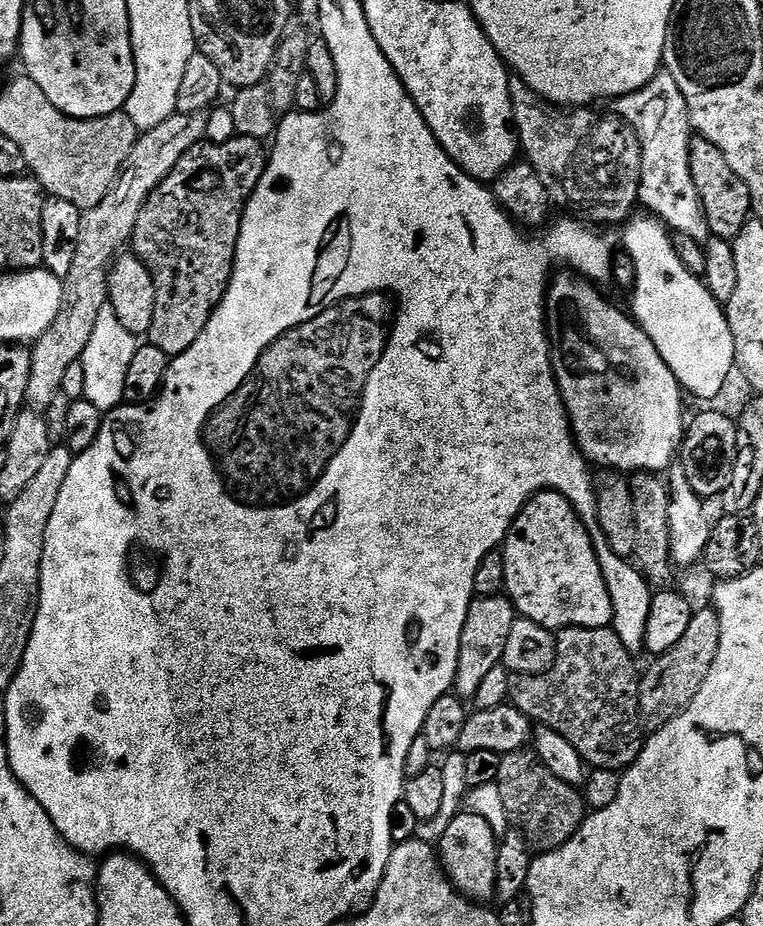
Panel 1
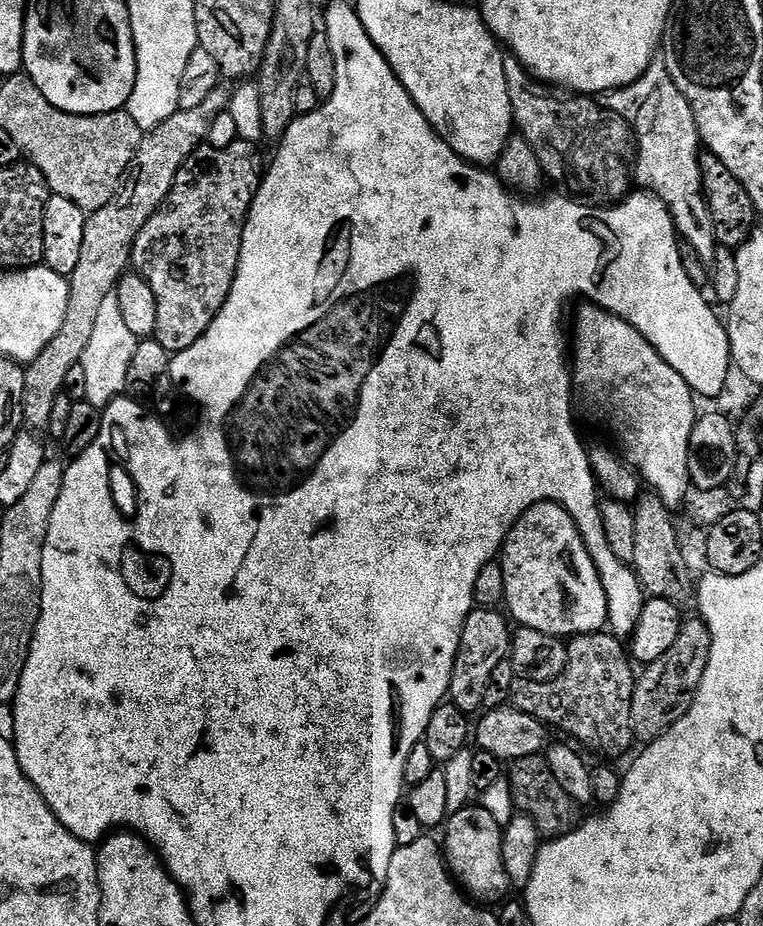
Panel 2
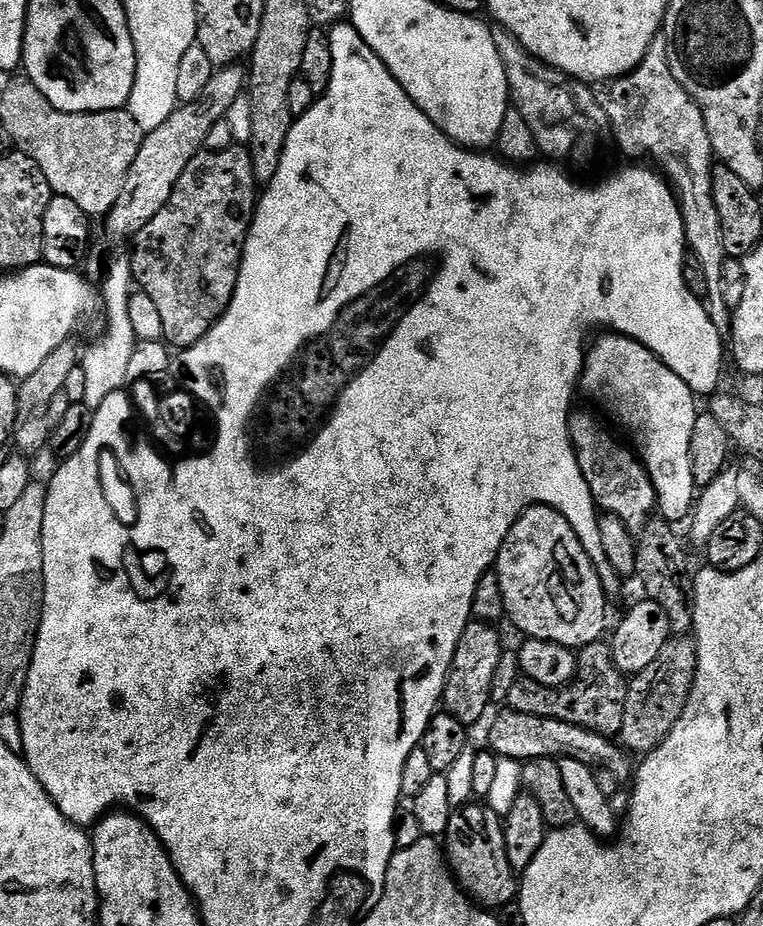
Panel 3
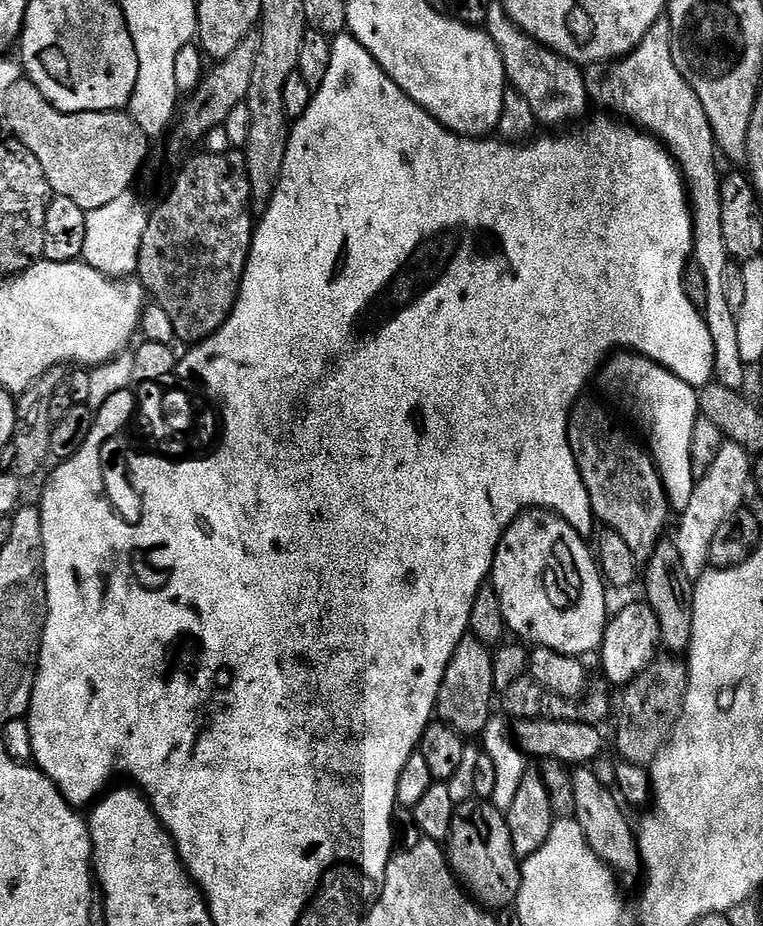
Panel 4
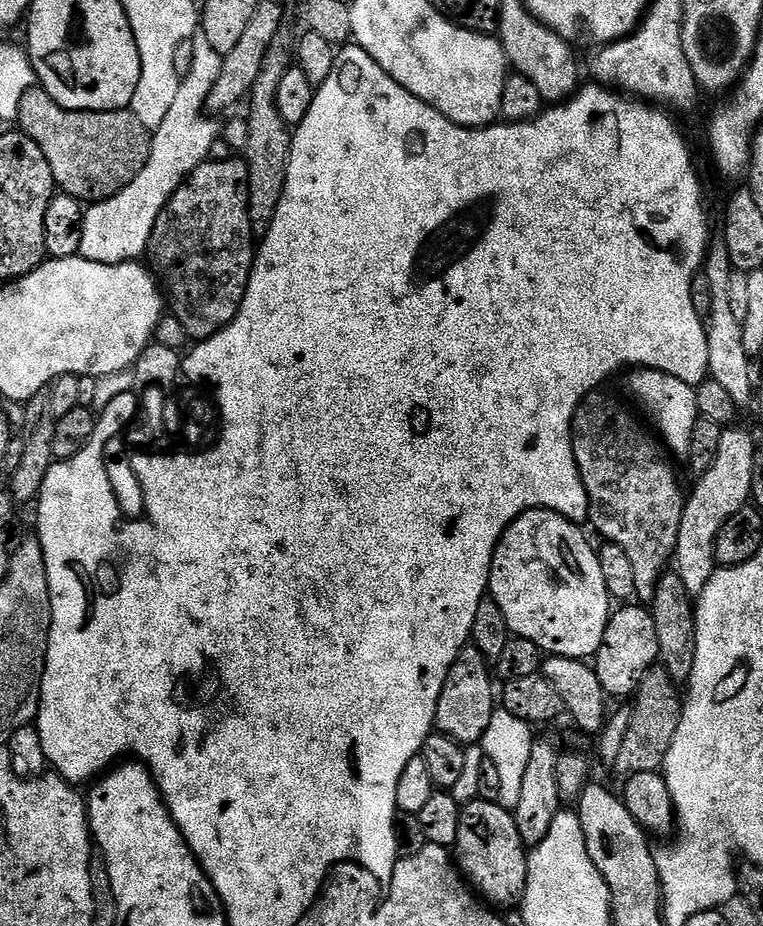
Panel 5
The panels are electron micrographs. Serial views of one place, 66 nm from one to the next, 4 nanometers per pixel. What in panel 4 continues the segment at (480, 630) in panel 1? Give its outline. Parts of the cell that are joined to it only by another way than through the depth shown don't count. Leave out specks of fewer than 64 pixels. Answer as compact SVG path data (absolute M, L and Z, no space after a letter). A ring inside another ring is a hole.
M471 634L465 636L462 642L458 642L458 650L454 650L454 658L450 662L450 666L446 666L446 674L444 681L440 687L440 693L436 699L435 715L443 720L454 730L461 732L466 738L479 737L484 731L484 727L494 715L492 709L492 696L497 695L494 686L494 666L492 665L493 649L485 644L478 636Z

